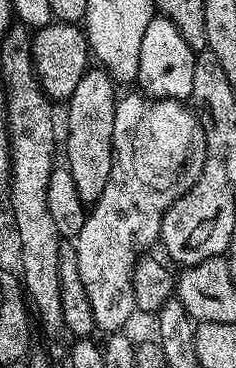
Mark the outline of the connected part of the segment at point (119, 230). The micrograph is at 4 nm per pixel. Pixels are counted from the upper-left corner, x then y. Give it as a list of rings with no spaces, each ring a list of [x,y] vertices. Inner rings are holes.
[[[141,92],[126,94],[114,103],[116,116],[112,128],[114,159],[112,176],[104,184],[104,192],[92,204],[84,220],[84,228],[72,239],[76,248],[76,264],[80,264],[80,280],[84,280],[84,292],[88,292],[88,304],[92,306],[94,325],[107,335],[117,334],[133,314],[136,314],[132,282],[134,267],[150,245],[159,241],[162,232],[162,216],[172,208],[178,198],[184,197],[200,180],[206,160],[206,133],[198,115],[185,101],[177,98],[148,98]]]

